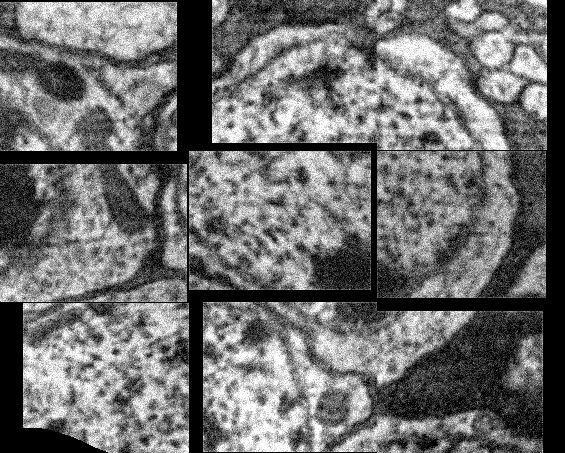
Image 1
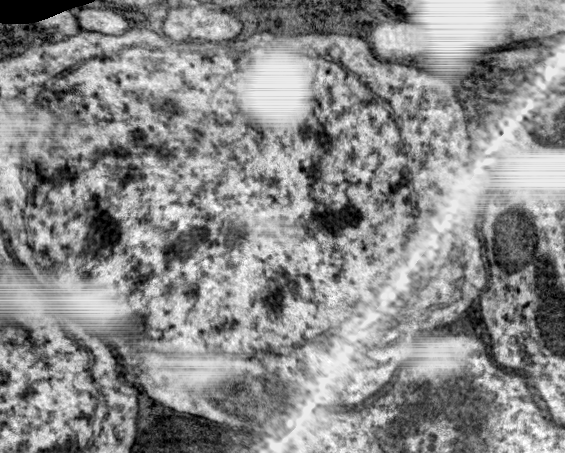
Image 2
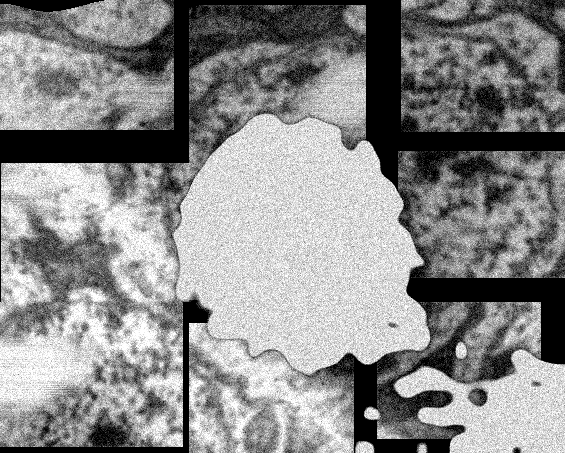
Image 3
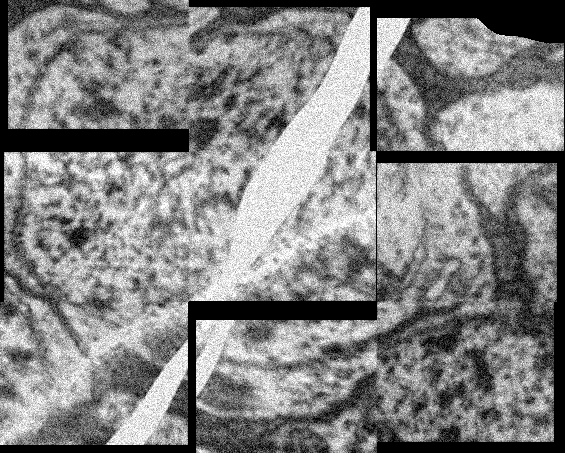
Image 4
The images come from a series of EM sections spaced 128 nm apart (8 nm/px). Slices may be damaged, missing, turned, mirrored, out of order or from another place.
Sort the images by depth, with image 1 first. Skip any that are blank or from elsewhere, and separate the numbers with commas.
1, 3, 4, 2

